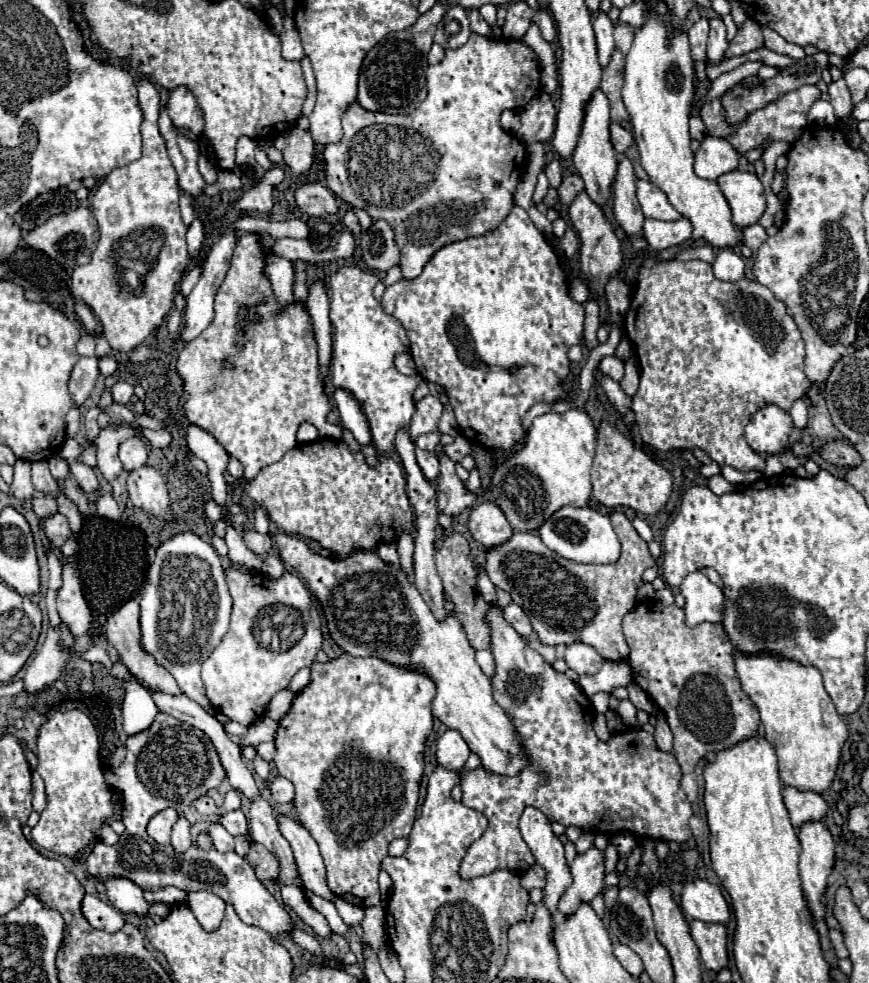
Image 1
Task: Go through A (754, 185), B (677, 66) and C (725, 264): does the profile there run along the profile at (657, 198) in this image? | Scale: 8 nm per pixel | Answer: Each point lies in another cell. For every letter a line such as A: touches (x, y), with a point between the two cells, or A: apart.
A: apart
B: touches (666, 196)
C: apart

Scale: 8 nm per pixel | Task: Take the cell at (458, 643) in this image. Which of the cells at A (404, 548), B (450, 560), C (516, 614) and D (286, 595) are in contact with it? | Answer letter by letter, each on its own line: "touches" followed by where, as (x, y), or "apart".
A: touches (405, 573)
B: touches (460, 622)
C: apart
D: touches (308, 589)

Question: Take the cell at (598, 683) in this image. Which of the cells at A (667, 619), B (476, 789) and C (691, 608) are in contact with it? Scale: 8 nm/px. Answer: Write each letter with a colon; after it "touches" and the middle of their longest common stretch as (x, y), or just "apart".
A: touches (631, 670)
B: touches (582, 691)
C: apart

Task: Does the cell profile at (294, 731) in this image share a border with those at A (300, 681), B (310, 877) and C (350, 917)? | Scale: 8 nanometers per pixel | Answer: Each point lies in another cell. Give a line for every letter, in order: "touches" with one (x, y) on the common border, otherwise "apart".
A: touches (307, 682)
B: touches (320, 854)
C: touches (351, 902)

